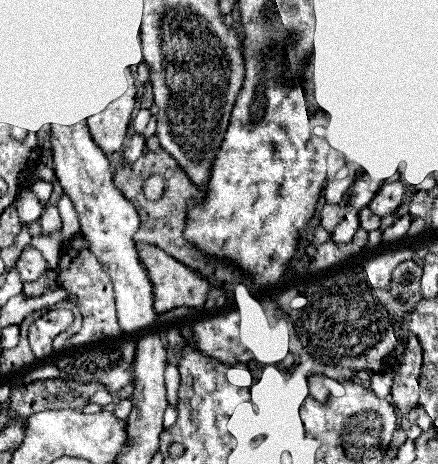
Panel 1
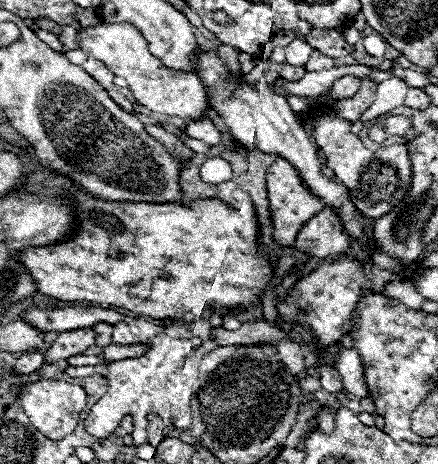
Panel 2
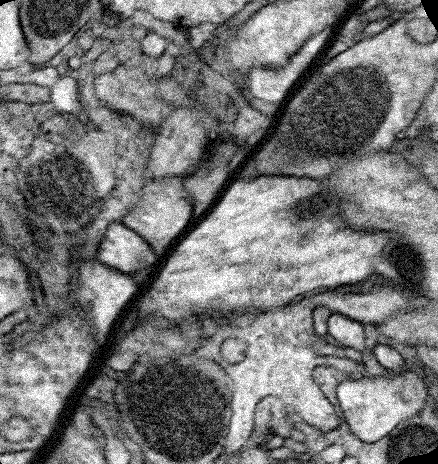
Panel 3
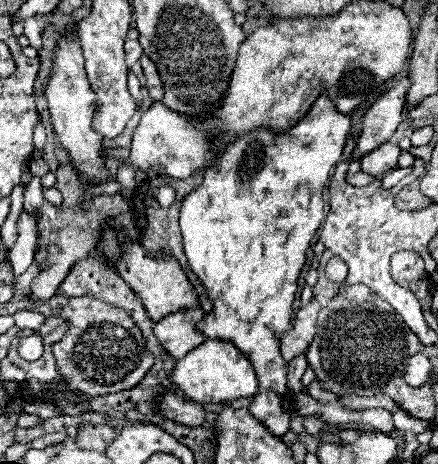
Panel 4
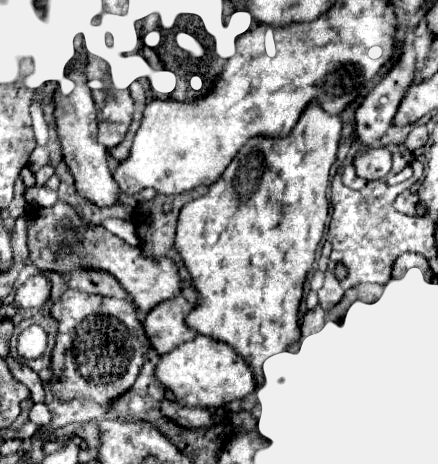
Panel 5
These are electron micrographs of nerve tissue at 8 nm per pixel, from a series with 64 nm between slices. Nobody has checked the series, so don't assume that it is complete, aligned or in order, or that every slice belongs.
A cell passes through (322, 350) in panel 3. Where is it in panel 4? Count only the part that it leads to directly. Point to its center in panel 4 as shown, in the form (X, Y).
(392, 178)

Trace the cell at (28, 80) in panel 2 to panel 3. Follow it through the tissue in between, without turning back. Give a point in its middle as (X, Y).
(363, 98)

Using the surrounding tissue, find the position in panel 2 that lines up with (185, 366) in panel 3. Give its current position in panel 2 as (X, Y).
(236, 361)

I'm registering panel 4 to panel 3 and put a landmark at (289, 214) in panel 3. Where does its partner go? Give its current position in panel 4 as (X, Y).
(249, 170)

